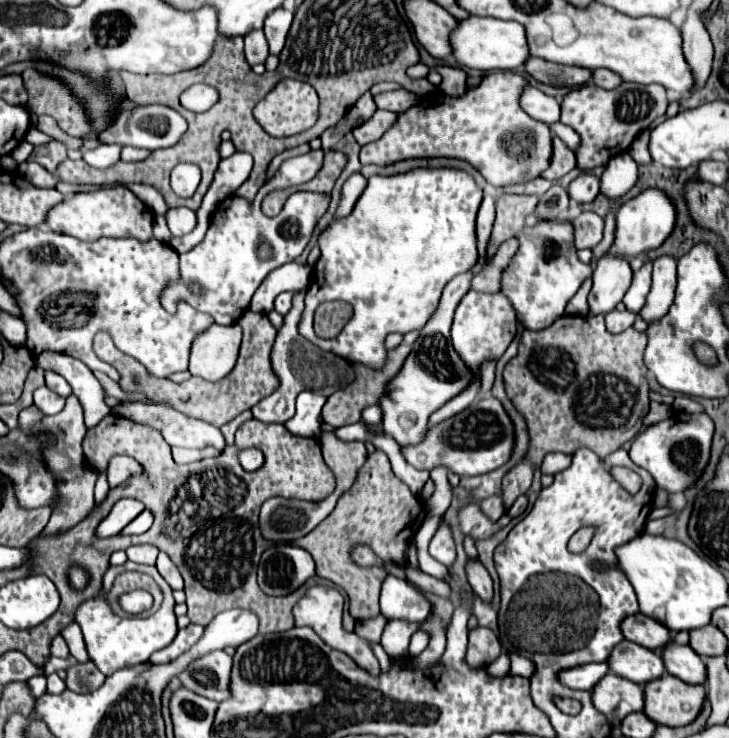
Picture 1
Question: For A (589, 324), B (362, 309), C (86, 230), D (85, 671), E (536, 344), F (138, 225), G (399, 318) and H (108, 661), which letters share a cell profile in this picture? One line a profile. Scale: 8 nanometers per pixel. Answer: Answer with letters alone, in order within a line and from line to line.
A E
B G
C F
D
H

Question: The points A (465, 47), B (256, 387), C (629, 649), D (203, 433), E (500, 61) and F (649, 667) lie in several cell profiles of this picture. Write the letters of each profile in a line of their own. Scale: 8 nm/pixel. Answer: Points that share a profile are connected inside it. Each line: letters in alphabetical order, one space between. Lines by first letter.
A E
B
C F
D

